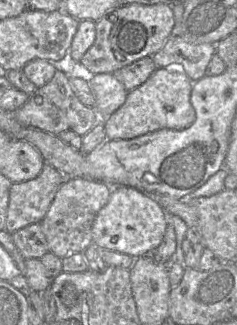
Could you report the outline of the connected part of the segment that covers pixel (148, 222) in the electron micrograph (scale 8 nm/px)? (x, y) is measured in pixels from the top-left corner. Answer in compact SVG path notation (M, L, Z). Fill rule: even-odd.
M117 186L94 220L92 241L100 248L139 258L149 255L162 243L167 226L168 215L157 201L133 187Z

